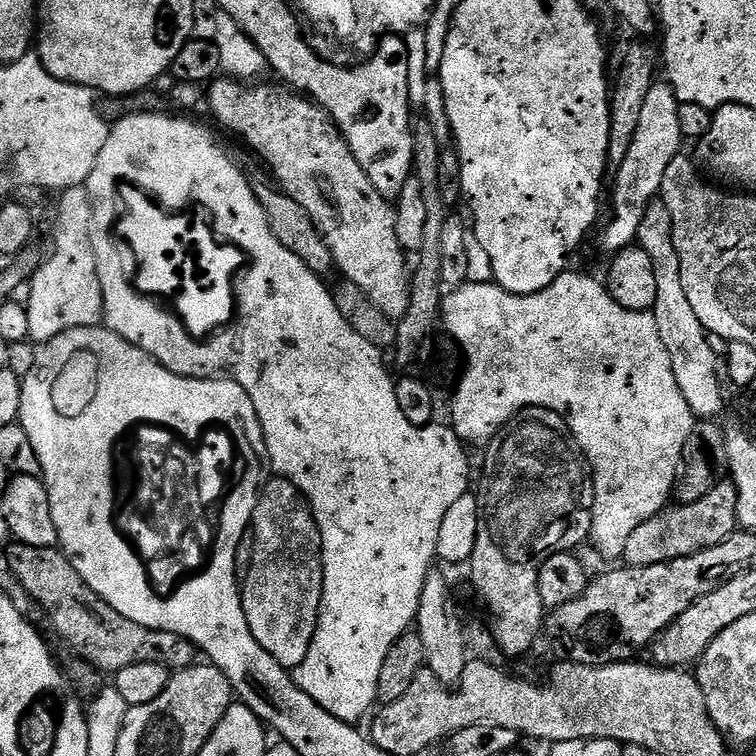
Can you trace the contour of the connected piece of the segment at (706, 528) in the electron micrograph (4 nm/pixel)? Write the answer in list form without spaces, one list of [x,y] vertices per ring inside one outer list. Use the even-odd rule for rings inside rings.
[[[731,482],[713,483],[712,489],[693,504],[677,503],[676,508],[672,507],[665,507],[664,511],[659,512],[657,516],[652,516],[646,522],[642,522],[642,526],[638,526],[634,530],[634,534],[630,534],[630,538],[626,538],[622,557],[625,565],[633,568],[645,568],[651,564],[665,564],[668,560],[677,560],[683,556],[699,552],[702,548],[720,544],[727,536],[731,536],[733,532],[737,531],[736,487]]]

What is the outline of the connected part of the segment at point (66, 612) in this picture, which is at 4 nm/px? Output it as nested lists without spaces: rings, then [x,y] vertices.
[[[16,542],[7,552],[8,564],[12,567],[17,582],[44,607],[57,634],[77,652],[75,655],[79,659],[91,664],[101,673],[114,674],[138,662],[158,662],[158,666],[180,672],[197,663],[196,645],[182,638],[182,634],[138,626],[138,622],[130,622],[130,618],[118,614],[114,606],[98,598],[98,594],[94,594],[94,590],[90,590],[90,586],[82,582],[82,574],[74,570],[59,547],[39,548]]]

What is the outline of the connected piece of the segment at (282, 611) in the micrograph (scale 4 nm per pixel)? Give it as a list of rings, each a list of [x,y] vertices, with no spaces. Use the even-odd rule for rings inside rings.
[[[270,480],[261,487],[252,515],[254,556],[240,597],[250,634],[258,638],[258,646],[283,668],[295,670],[310,650],[320,617],[324,589],[322,538],[308,499],[289,480]]]

